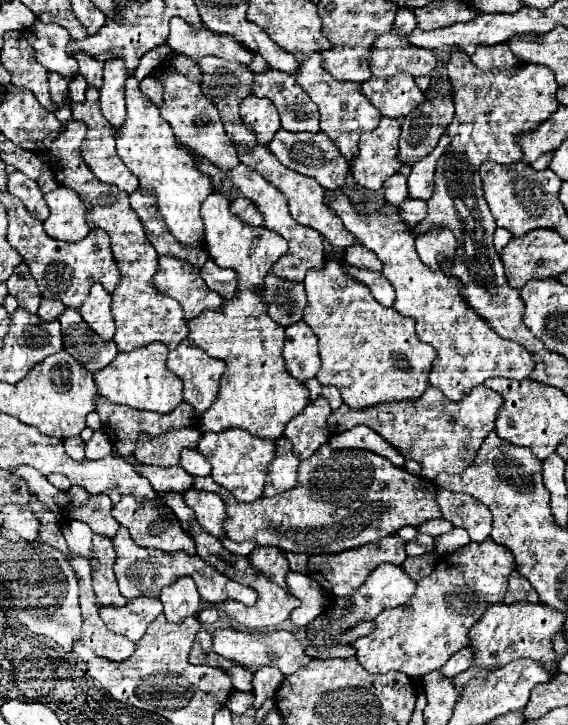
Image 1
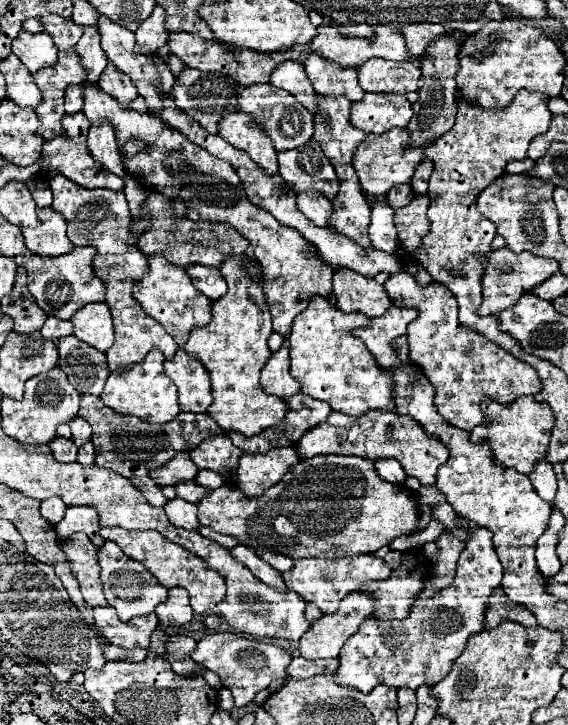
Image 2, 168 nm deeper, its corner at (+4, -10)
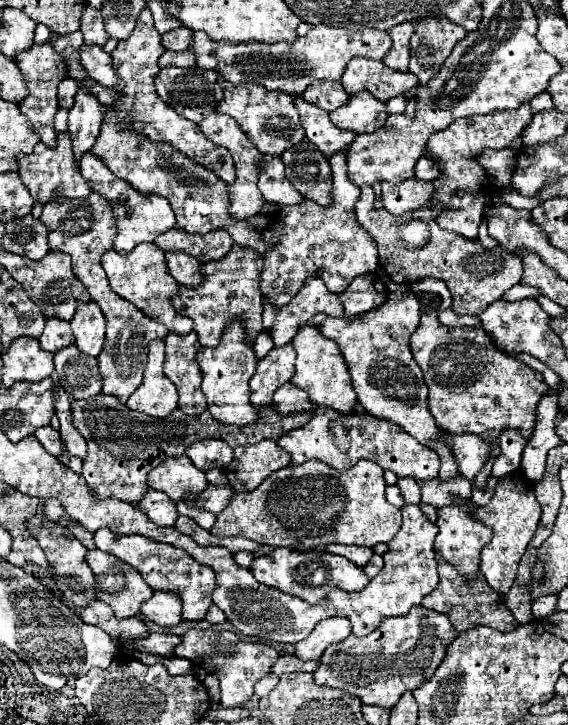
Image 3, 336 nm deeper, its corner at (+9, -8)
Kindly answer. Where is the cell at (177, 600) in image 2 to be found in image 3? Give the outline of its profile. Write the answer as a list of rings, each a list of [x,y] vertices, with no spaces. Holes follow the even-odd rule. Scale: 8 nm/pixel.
[[[155,592],[153,598],[149,598],[141,606],[141,614],[161,626],[177,626],[181,622],[181,602],[177,594],[167,592]]]

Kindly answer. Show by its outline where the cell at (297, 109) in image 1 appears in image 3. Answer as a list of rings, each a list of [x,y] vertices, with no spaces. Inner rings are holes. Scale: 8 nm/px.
[[[221,78],[221,88],[225,92],[225,98],[219,102],[219,112],[229,114],[237,120],[241,130],[249,136],[249,140],[259,148],[263,154],[281,156],[283,150],[291,148],[293,144],[301,142],[305,138],[305,130],[299,120],[299,112],[293,106],[291,94],[285,94],[281,90],[267,90],[261,84],[249,82],[249,84],[231,84]]]

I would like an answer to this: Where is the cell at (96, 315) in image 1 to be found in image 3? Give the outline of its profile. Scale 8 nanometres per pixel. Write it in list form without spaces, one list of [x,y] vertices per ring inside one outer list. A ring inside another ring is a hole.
[[[87,302],[77,308],[71,320],[71,330],[81,352],[89,356],[99,356],[105,340],[105,322],[103,312],[95,302]]]

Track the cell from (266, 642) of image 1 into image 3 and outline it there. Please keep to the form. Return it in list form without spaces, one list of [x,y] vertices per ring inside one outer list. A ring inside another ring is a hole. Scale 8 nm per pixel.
[[[189,630],[183,634],[181,644],[175,648],[175,656],[191,660],[195,666],[215,674],[221,682],[221,706],[235,708],[243,706],[253,696],[253,686],[257,680],[271,672],[271,666],[277,662],[279,654],[273,646],[261,642],[243,642],[233,632],[227,630]]]

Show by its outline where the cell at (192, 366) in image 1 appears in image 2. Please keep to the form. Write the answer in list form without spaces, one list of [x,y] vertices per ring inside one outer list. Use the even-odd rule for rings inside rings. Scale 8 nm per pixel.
[[[178,348],[172,360],[164,362],[166,376],[178,386],[182,412],[206,412],[212,404],[210,380],[206,368],[190,356],[184,348]]]

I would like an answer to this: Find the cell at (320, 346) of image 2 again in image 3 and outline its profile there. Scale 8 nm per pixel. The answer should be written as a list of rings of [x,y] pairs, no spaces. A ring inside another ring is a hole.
[[[303,324],[297,330],[291,344],[297,352],[295,374],[291,378],[291,384],[305,390],[315,406],[329,406],[329,408],[335,408],[339,414],[353,414],[359,400],[351,382],[351,374],[347,370],[347,362],[341,350],[335,346],[335,342],[329,338],[323,338],[319,326]]]

